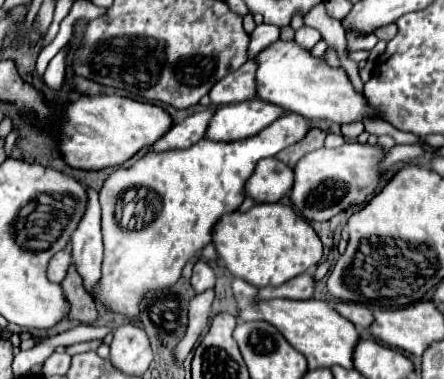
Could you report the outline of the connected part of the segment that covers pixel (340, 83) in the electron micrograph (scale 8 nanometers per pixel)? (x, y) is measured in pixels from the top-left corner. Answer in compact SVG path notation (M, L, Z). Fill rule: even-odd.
M277 40L255 56L257 68L257 96L261 100L285 106L297 114L315 120L329 120L335 124L367 122L379 118L379 110L369 106L363 92L357 92L343 68L331 68L325 60L315 58L309 50L295 42Z

